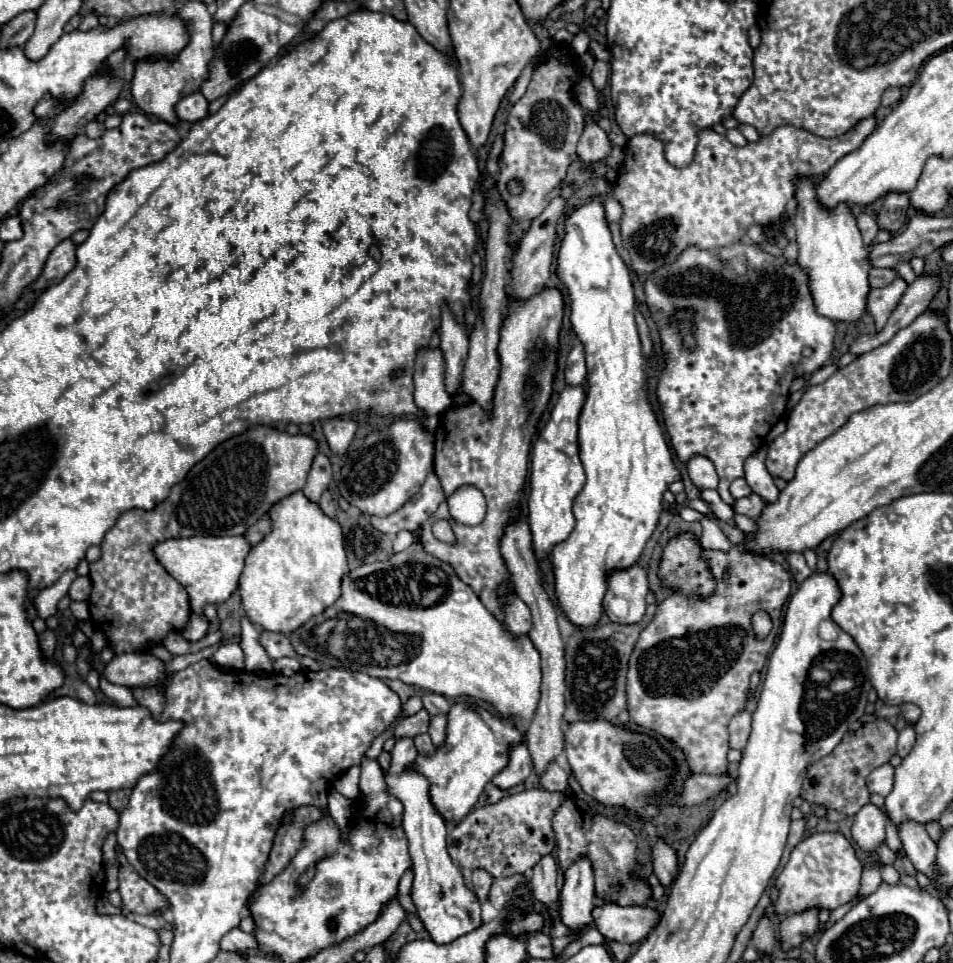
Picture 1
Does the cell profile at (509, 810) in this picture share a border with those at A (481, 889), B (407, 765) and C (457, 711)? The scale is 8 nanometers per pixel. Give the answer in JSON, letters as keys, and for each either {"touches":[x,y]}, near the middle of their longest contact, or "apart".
{"A":{"touches":[484,869]},"B":{"touches":[449,853]},"C":{"touches":[466,814]}}

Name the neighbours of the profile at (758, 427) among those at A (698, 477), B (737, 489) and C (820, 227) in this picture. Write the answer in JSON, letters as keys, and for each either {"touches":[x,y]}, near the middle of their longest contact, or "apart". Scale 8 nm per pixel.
{"A":{"touches":[711,462]},"B":{"touches":[729,488]},"C":{"touches":[811,294]}}

